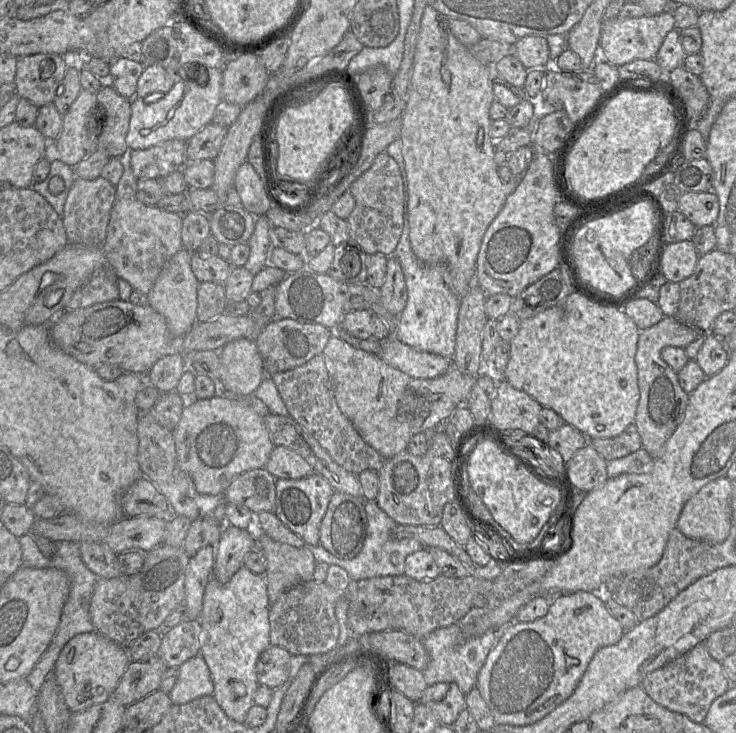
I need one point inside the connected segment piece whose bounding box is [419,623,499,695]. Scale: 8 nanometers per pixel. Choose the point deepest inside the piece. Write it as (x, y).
(452, 658)

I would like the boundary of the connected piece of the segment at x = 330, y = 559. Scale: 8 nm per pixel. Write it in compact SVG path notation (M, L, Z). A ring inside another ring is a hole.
M376 500L365 501L365 512L368 522L367 534L363 547L357 556L348 560L341 559L328 552L320 544L308 546L314 555L315 561L317 563L337 565L345 569L353 582L374 577L403 575L405 559L410 554L423 549L421 542L413 538L392 540L391 531L396 527L397 523L378 506Z

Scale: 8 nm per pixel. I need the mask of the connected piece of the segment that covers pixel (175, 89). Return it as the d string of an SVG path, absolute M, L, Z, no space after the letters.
M191 63L193 75L207 76L207 85L181 79L177 80L164 97L145 103L143 98L134 97L131 100L130 127L126 135L126 144L131 150L142 150L167 140L178 139L188 141L206 125L212 122L214 111L221 102L222 69L206 67L200 63Z

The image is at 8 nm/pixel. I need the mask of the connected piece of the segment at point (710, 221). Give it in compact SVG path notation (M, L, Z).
M714 191L685 192L678 202L678 211L696 227L714 225L719 215L719 199Z

